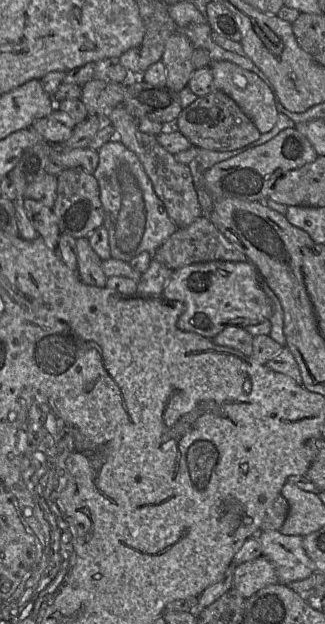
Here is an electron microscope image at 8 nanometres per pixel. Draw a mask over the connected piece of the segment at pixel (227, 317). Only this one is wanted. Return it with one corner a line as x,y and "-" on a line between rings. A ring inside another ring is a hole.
248,260
202,262
179,268
173,271
162,295
185,305
177,320
180,330
195,332
209,340
227,327
257,325
273,314
272,302
261,287
258,270

